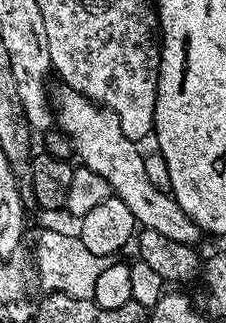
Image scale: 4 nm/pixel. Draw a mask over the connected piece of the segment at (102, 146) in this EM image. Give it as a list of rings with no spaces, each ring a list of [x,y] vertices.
[[[61,85],[56,88],[51,102],[55,112],[56,126],[73,142],[73,154],[80,166],[91,169],[107,181],[110,192],[131,209],[138,224],[144,229],[155,229],[155,233],[163,233],[163,237],[171,237],[171,241],[197,245],[203,238],[203,232],[183,209],[166,192],[160,191],[151,183],[146,174],[145,155],[131,137],[123,133],[119,125],[119,117],[115,117],[99,103],[91,103],[84,95],[69,87]]]

